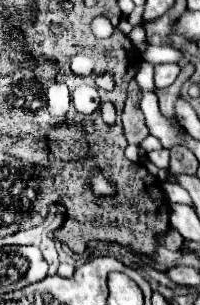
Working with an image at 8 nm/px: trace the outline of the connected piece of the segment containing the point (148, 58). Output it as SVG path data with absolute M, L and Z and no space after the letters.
M147 46L143 52L143 60L151 64L161 64L161 62L177 62L181 54L173 46Z

